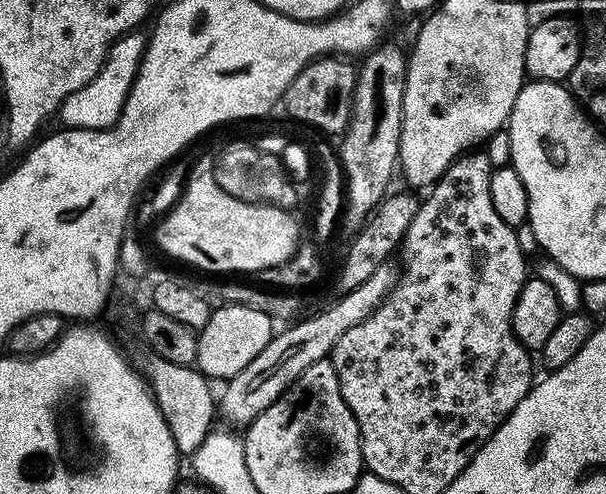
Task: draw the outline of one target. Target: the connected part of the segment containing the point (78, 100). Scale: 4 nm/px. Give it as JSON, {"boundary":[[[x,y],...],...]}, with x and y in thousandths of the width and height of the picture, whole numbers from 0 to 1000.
{"boundary":[[[234,65],[205,67],[177,109],[173,128],[162,152],[139,180],[114,192],[104,202],[94,231],[106,255],[119,261],[182,261],[196,243],[213,184],[219,176],[223,156],[229,148],[229,128],[236,121],[239,75]]]}

